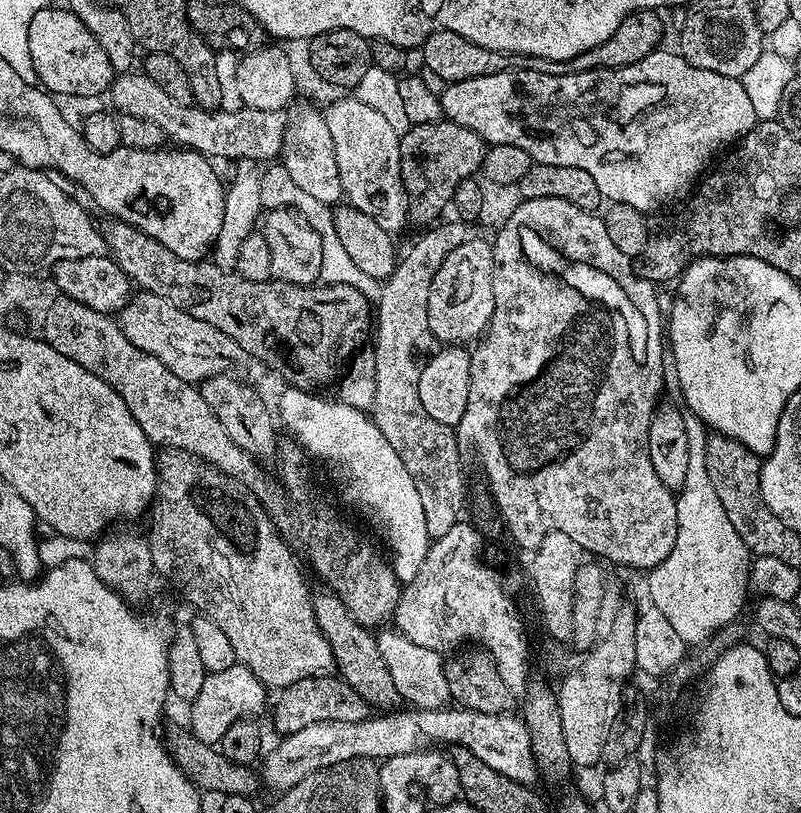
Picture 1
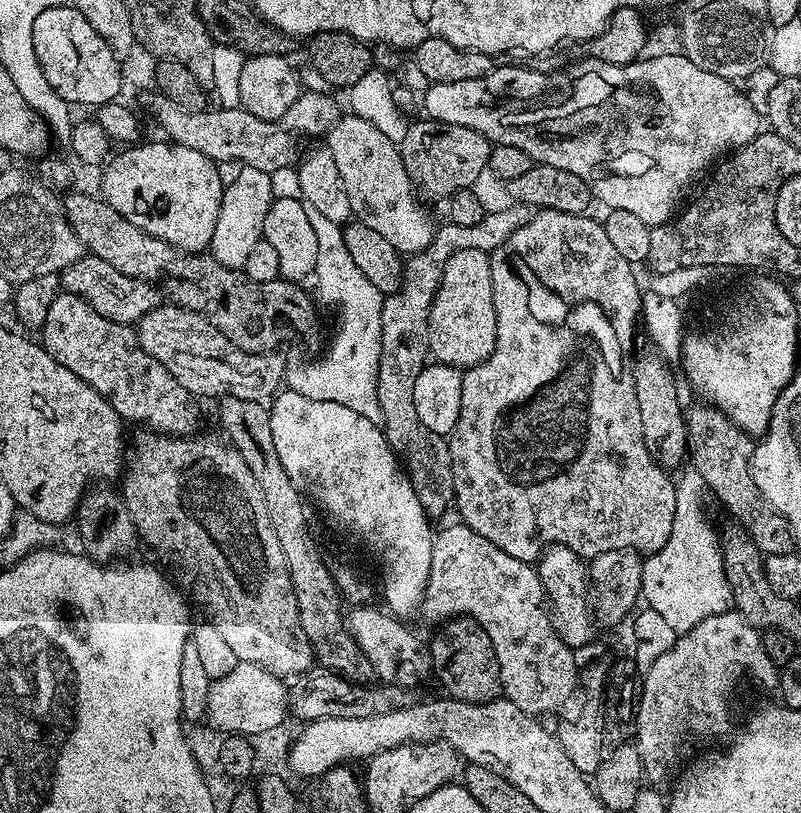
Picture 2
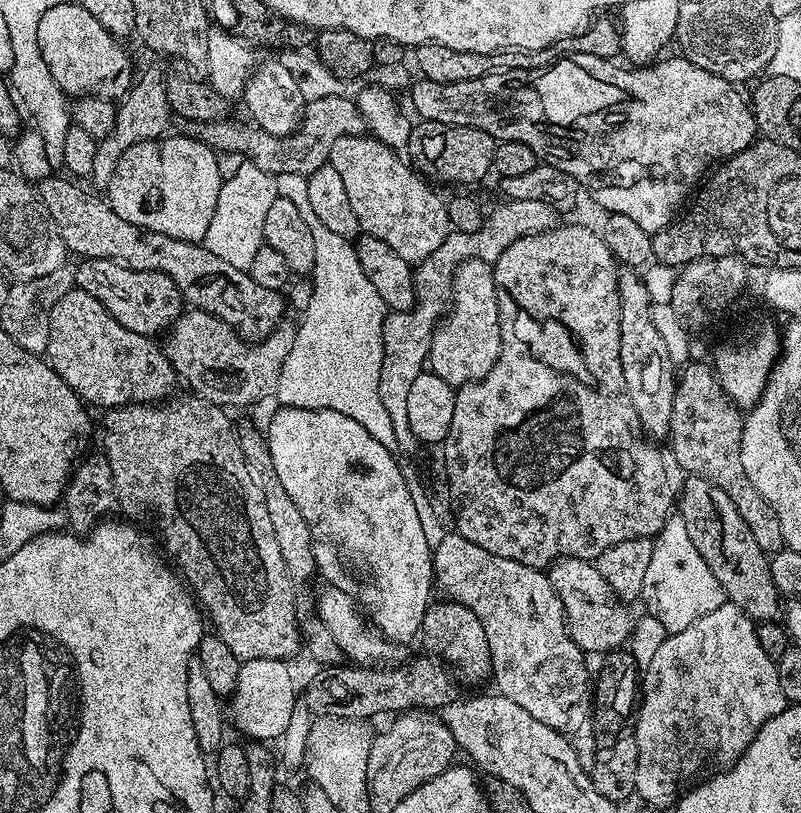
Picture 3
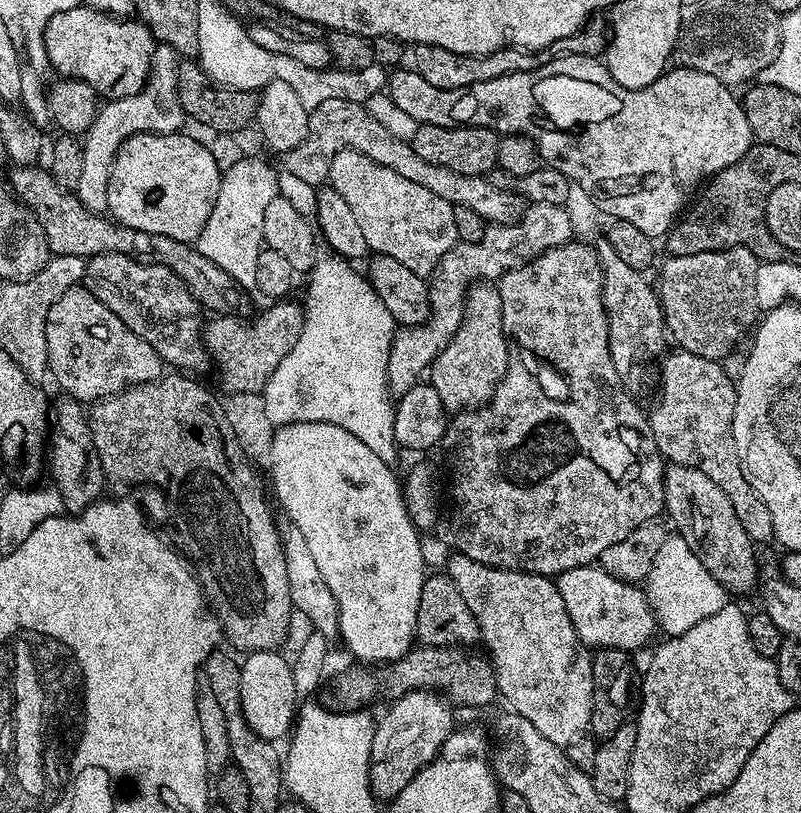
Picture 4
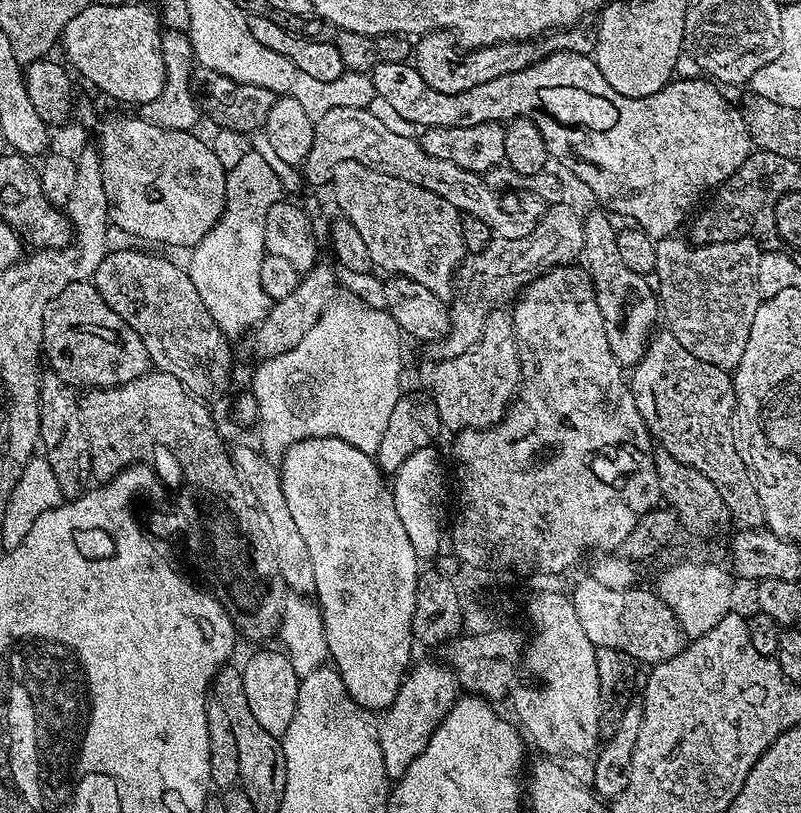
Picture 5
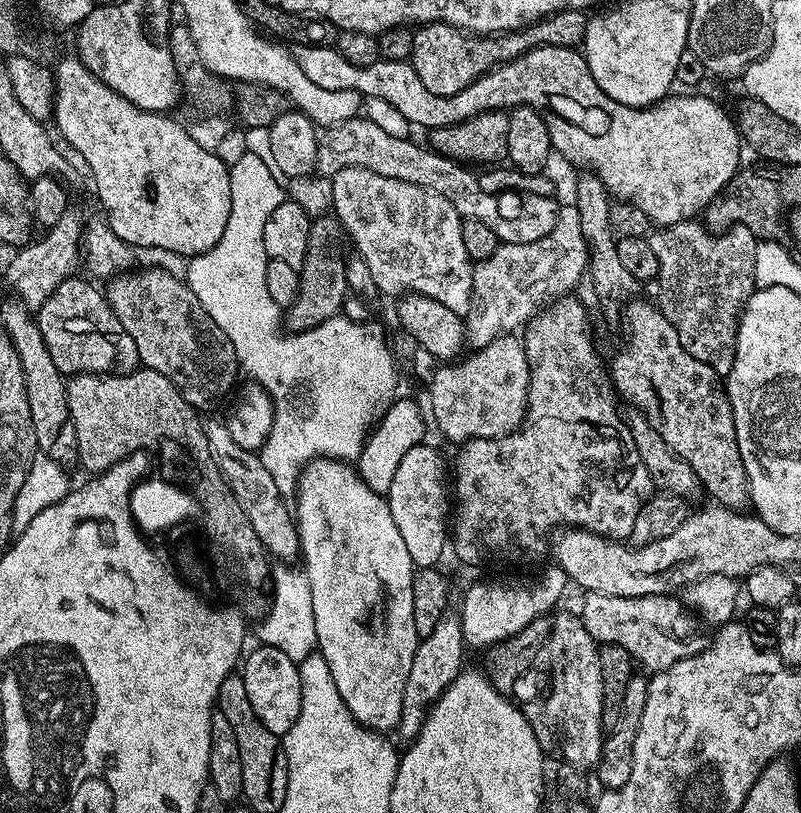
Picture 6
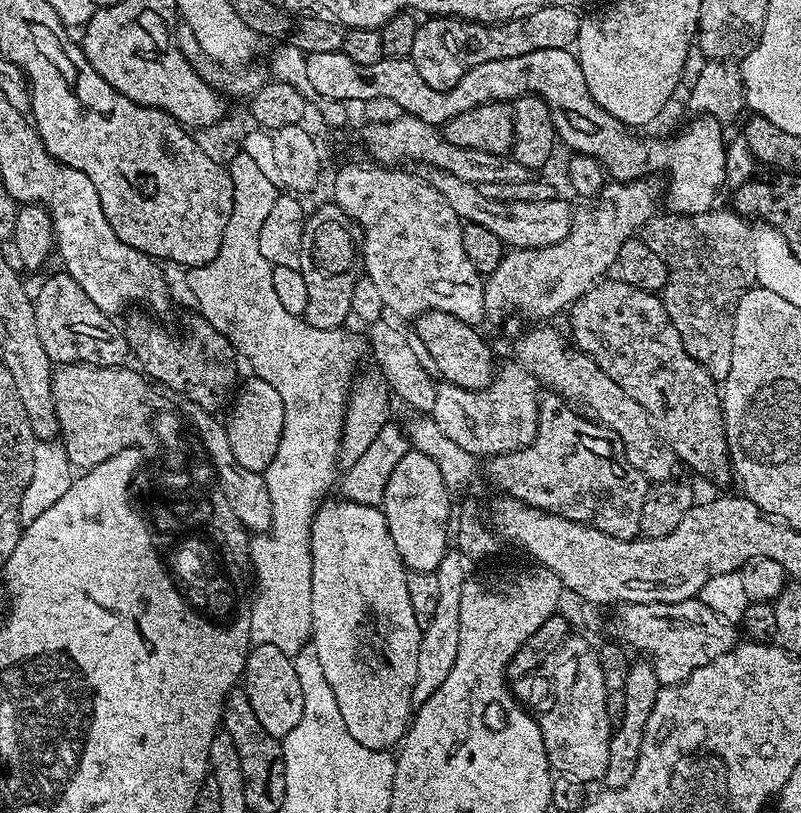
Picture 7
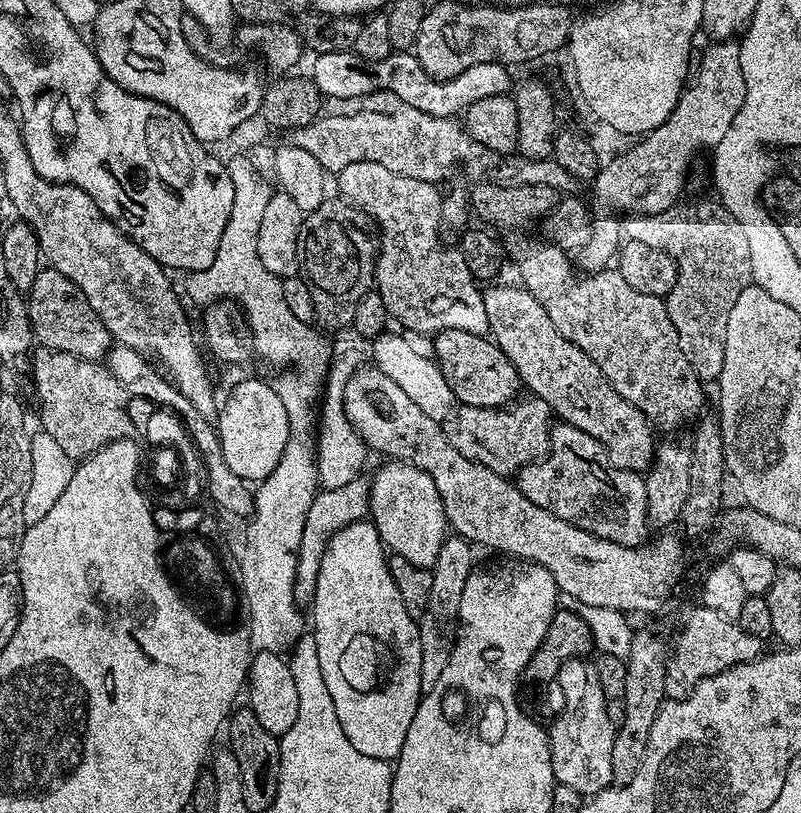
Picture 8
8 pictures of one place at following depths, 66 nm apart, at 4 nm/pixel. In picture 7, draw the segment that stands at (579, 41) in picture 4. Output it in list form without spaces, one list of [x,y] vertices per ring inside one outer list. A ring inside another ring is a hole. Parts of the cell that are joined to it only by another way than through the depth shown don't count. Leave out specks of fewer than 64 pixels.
[[[566,6],[533,8],[515,20],[499,24],[478,24],[475,20],[461,20],[455,16],[425,19],[414,34],[410,67],[422,77],[426,86],[434,86],[434,90],[450,90],[462,82],[462,74],[470,74],[470,70],[474,70],[474,66],[482,66],[482,62],[518,58],[518,54],[530,54],[534,50],[571,49],[578,38],[582,19],[581,13],[576,11],[575,7]]]

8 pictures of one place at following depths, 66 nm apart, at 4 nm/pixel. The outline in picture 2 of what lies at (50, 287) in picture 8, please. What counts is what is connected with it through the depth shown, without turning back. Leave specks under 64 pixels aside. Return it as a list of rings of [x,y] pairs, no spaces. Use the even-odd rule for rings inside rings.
[[[61,291],[60,295],[54,298],[54,302],[50,302],[50,310],[46,310],[42,335],[44,348],[52,355],[54,362],[62,362],[66,370],[70,370],[78,378],[82,378],[82,382],[98,390],[98,394],[102,394],[102,398],[106,398],[106,402],[114,406],[121,420],[133,420],[134,423],[140,424],[136,426],[147,426],[151,431],[166,436],[191,436],[197,431],[196,412],[188,405],[190,397],[182,382],[178,382],[178,378],[174,378],[170,370],[166,370],[166,366],[158,362],[158,358],[150,358],[150,354],[142,350],[135,331],[129,325],[110,322],[110,318],[102,318],[98,310],[82,302],[82,298]]]

